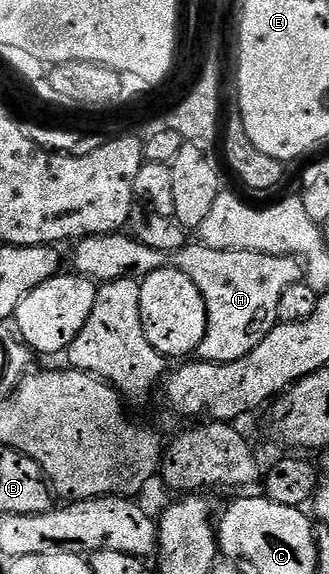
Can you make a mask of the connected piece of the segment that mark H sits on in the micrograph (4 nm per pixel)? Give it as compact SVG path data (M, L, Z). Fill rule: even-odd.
M186 243L179 252L172 254L171 265L199 287L207 307L207 331L196 356L220 365L243 359L243 355L259 347L264 337L279 324L279 298L283 291L303 277L302 262L296 257L212 249L200 243Z

